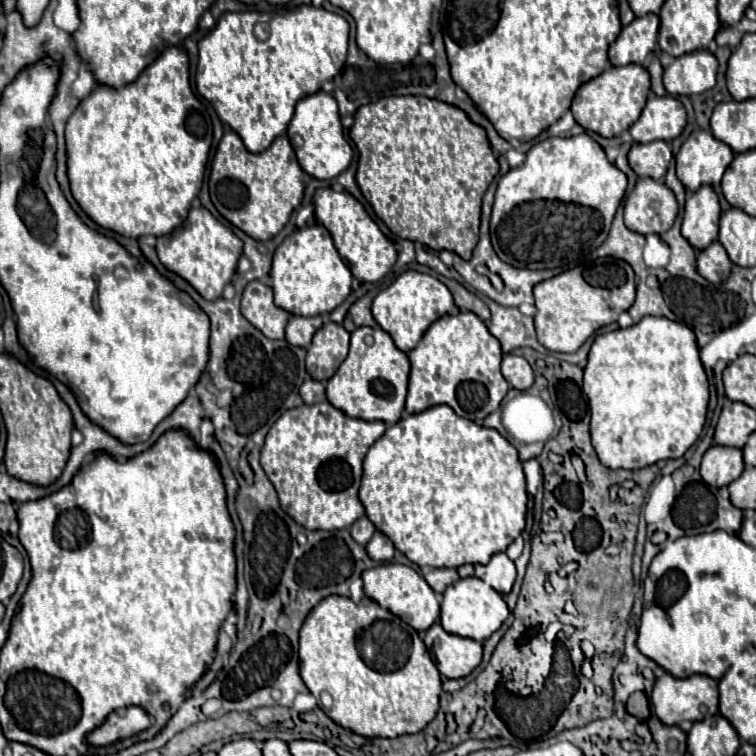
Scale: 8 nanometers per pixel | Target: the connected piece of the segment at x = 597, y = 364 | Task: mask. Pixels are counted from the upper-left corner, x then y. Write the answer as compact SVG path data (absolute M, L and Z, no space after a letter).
M646 316L630 328L596 336L582 391L588 396L592 444L600 462L628 470L684 456L704 428L710 398L694 332L662 316Z

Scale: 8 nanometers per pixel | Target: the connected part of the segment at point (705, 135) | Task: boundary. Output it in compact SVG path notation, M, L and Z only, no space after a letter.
M708 130L692 132L676 154L676 174L688 190L698 190L702 184L718 186L724 170L730 166L734 152L724 142L716 140Z

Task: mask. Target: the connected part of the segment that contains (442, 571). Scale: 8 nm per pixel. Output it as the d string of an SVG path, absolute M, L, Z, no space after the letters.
M430 568L430 570L424 570L424 572L426 572L424 580L430 584L430 588L436 594L442 594L446 590L446 586L460 580L460 576L454 568Z

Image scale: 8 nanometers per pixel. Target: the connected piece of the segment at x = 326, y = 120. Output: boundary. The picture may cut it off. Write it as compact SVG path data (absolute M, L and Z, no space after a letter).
M324 90L308 94L296 104L294 118L288 126L288 138L292 142L292 148L298 156L302 170L318 180L328 180L344 172L354 154L352 146L344 138L344 128L340 124L340 114L338 114L338 102L332 94Z

